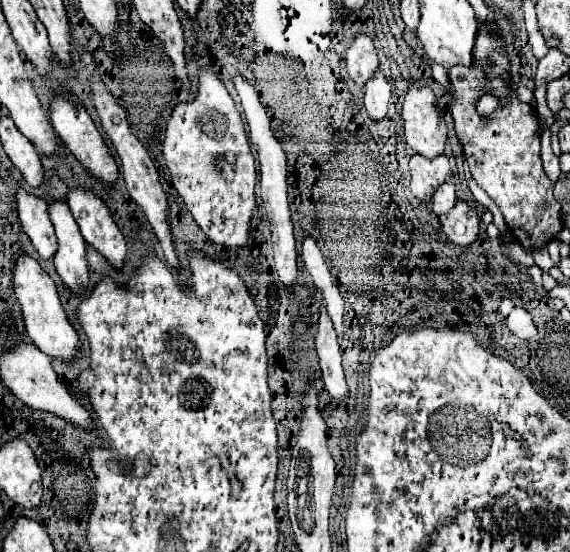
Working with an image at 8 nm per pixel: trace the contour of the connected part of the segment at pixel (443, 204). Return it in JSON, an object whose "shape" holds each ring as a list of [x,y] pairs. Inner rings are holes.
{"shape":[[[445,182],[445,184],[441,184],[437,188],[437,192],[433,196],[433,202],[431,202],[433,204],[433,212],[437,216],[443,216],[443,214],[447,214],[455,206],[455,202],[457,202],[455,184],[453,182]]]}

